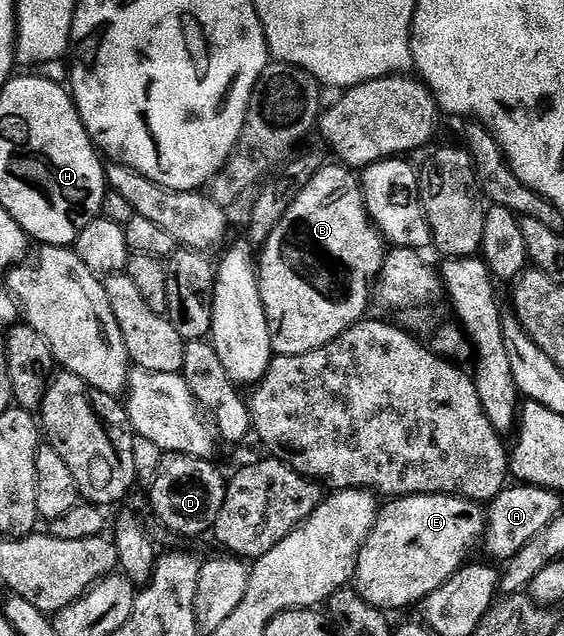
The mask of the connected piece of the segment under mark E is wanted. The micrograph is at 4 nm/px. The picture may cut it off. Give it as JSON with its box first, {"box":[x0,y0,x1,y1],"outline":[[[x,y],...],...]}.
{"box":[354,493,488,611],"outline":[[[415,493],[413,495],[407,495],[405,497],[399,497],[391,500],[391,505],[383,504],[376,520],[372,531],[367,535],[365,543],[362,544],[362,549],[358,553],[358,567],[354,571],[354,581],[356,582],[356,588],[359,595],[362,596],[368,603],[377,605],[379,609],[383,611],[391,611],[390,609],[400,609],[404,605],[410,605],[413,601],[418,603],[425,602],[426,598],[430,594],[435,593],[448,578],[455,573],[456,570],[462,568],[467,564],[468,558],[466,557],[470,553],[470,548],[478,541],[478,536],[485,534],[488,529],[488,513],[485,508],[477,500],[464,497],[461,495],[455,495],[453,493]]]}

